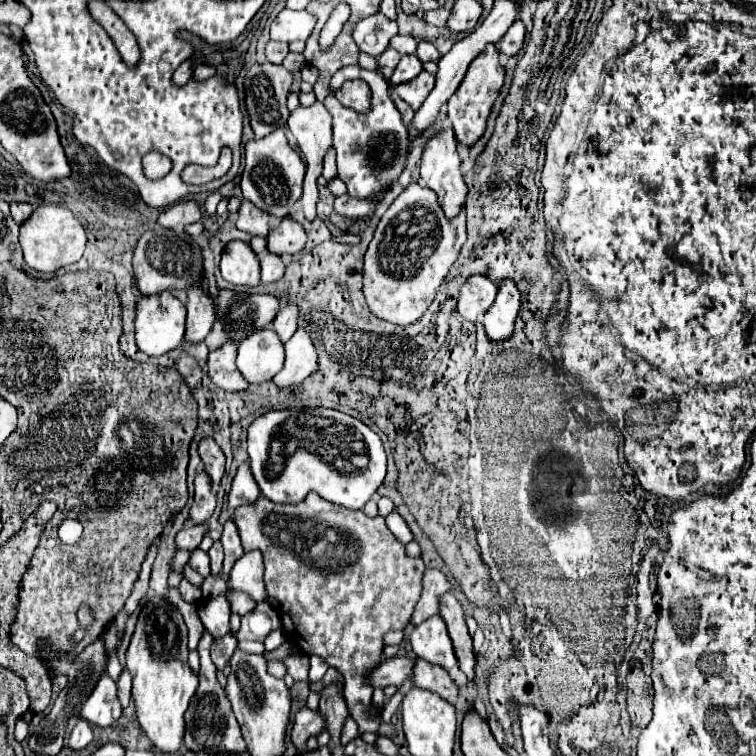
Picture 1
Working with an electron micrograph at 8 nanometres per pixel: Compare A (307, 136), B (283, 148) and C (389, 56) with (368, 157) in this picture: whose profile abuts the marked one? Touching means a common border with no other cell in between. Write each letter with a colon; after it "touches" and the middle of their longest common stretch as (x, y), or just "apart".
A: touches (331, 122)
B: apart
C: touches (382, 76)

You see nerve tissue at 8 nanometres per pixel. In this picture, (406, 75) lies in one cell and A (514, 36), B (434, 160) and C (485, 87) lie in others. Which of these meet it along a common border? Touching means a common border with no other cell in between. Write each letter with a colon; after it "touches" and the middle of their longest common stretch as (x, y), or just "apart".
A: apart
B: apart
C: apart

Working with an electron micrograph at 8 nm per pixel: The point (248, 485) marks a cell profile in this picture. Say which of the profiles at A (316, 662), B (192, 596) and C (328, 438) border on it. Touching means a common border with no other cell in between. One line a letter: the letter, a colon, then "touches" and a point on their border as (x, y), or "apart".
A: apart
B: apart
C: touches (254, 478)

